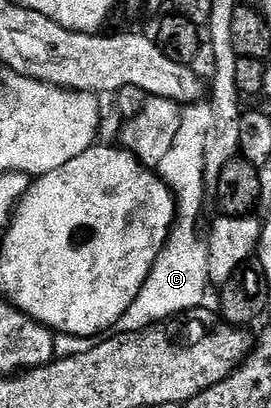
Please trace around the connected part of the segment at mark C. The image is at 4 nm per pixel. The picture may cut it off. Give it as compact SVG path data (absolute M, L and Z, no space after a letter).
M200 99L182 108L179 135L175 135L171 151L167 151L159 166L159 176L169 184L177 200L177 217L173 221L167 243L163 251L159 251L139 295L121 316L120 332L137 333L159 321L196 310L202 304L197 298L197 267L209 267L209 242L203 225L201 229L201 216L205 213L207 186L204 159L207 155L207 135L211 135L211 123L215 123L215 115L208 100Z

